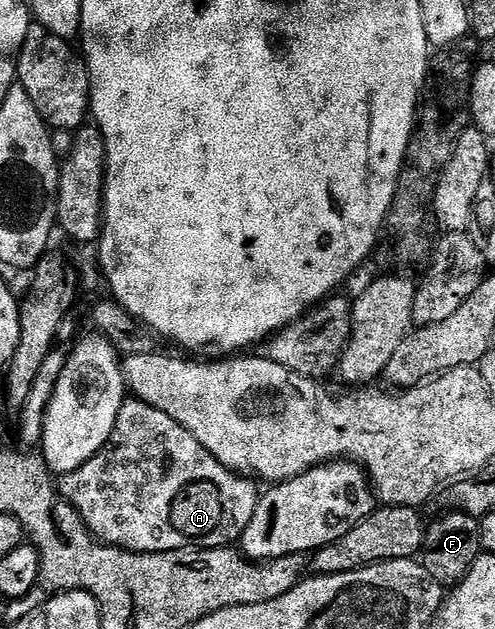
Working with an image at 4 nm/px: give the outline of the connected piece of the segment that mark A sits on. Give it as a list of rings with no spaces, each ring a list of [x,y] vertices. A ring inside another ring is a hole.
[[[136,398],[126,399],[125,405],[119,410],[119,418],[115,422],[115,430],[111,434],[108,446],[102,448],[100,452],[96,452],[87,462],[83,462],[83,466],[79,466],[79,470],[64,473],[60,477],[59,487],[61,496],[67,502],[71,502],[71,506],[75,506],[75,510],[79,510],[83,522],[98,540],[112,544],[115,548],[125,548],[128,552],[170,552],[180,548],[198,546],[223,548],[232,545],[240,539],[248,522],[251,522],[259,499],[259,491],[257,492],[259,486],[254,479],[232,472],[229,468],[222,468],[220,462],[207,449],[199,446],[199,442],[195,442],[195,438],[190,432],[183,430],[183,426],[179,426],[179,422],[175,422],[175,418],[167,418],[167,414],[163,414],[163,410],[155,410],[155,406],[147,406],[147,402]]]

